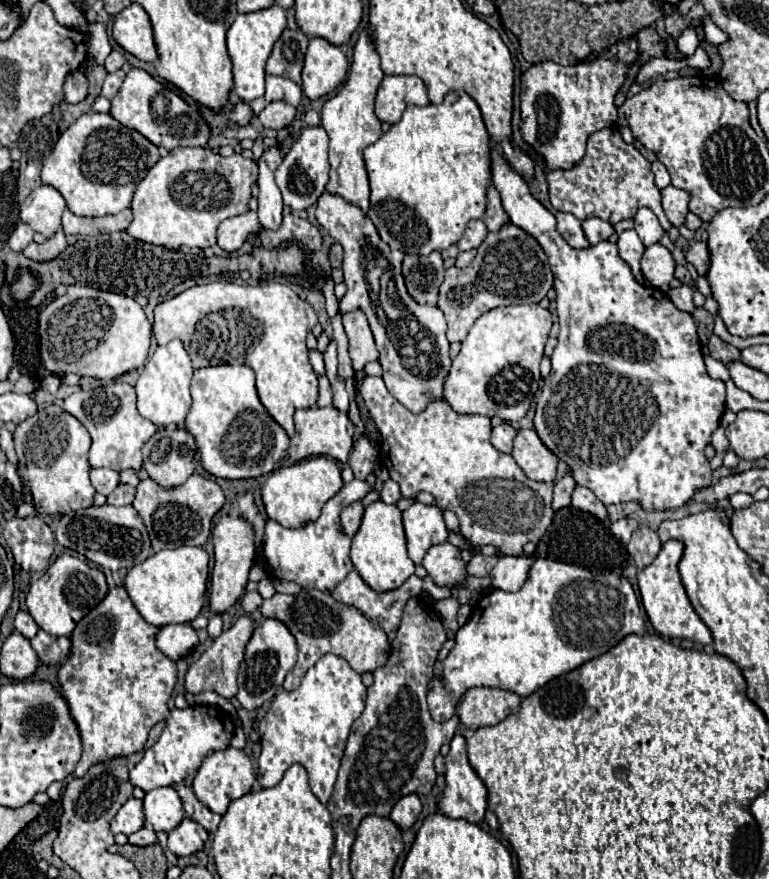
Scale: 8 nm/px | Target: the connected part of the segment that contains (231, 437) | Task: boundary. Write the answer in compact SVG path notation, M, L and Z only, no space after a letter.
M210 366L194 370L192 408L186 430L196 438L206 472L218 478L258 478L274 472L286 458L288 436L258 400L250 366Z

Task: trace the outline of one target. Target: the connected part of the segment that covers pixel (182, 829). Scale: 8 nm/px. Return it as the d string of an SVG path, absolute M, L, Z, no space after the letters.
M184 818L180 822L180 826L176 826L168 834L168 848L176 856L190 856L190 854L198 852L206 840L208 840L208 832L198 822Z

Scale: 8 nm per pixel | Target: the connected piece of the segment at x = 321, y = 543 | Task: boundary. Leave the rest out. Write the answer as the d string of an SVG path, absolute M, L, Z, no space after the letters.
M354 478L352 482L344 484L342 490L324 504L322 514L316 522L310 522L298 530L282 528L278 522L268 520L264 536L264 558L270 576L280 580L292 580L302 588L316 588L316 590L332 590L332 586L344 580L354 566L350 560L350 538L342 534L338 526L340 512L352 502L362 502L370 490L372 486L366 480Z

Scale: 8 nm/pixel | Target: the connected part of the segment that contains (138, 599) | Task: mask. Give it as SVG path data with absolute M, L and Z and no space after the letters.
M182 546L176 550L156 552L142 564L134 566L124 580L124 586L142 618L152 626L162 628L168 624L190 624L198 618L204 606L206 582L208 554L204 548Z

